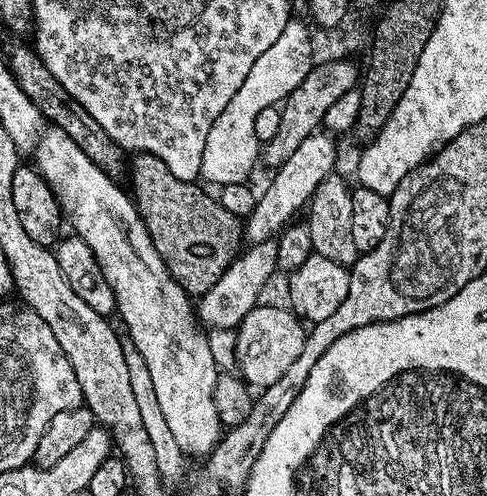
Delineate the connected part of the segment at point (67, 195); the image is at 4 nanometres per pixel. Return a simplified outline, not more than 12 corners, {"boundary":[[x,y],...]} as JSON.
{"boundary":[[63,130],[37,171],[91,246],[175,442],[223,435],[219,360],[132,195]]}

